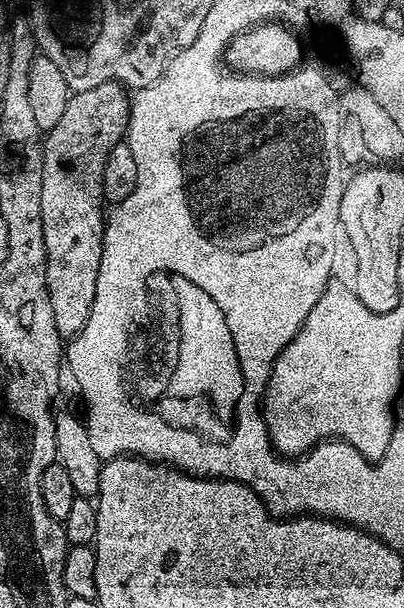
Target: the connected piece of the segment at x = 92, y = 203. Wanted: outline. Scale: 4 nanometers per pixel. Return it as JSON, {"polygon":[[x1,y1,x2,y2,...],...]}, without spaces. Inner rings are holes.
{"polygon":[[104,84,94,86,91,90,83,90,70,95,67,111,59,117,59,122,44,137,45,165,43,166,43,246,45,247,45,277,47,278,47,294,51,298,51,310,55,314,55,326,63,338,72,338,83,330,87,318,91,314,91,304,95,302,95,281,99,279,99,258,103,258,103,234,107,223,106,198,103,194,103,165,107,163,107,154,116,144,126,139,129,130,129,106,131,96,122,85]]}

